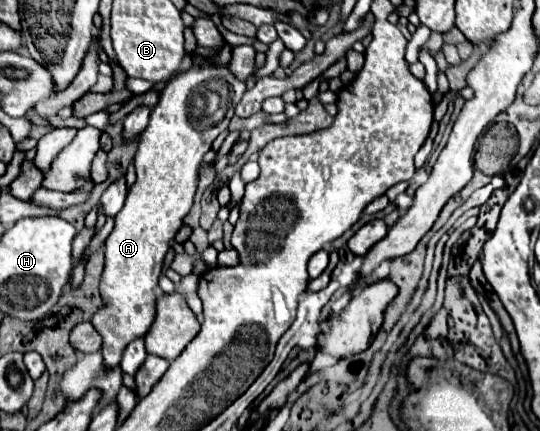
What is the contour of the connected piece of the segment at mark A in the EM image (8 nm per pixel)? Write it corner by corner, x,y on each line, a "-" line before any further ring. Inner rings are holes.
193,66
191,70
179,74
175,80
171,80
157,102
157,106
151,110
151,120
149,126
143,130
139,136
139,150
135,154
135,172
137,180
129,188
127,202
123,210
115,218
115,228
105,240
105,270
101,276
101,296
103,296
103,308
97,310
97,314
91,318
93,326
99,330
103,336
103,362
105,370
111,370
121,364
121,354
133,338
143,338
153,320
155,320
155,302
157,302
157,282
163,272
163,260
165,254
171,248
171,242
179,228
183,226
183,218
189,214
197,190
197,180
199,180
199,168
203,164
203,156
211,150
213,140
221,132
209,132
213,124
221,120
229,120
233,108
241,100
245,92
245,82
239,82
229,68
219,68
219,66

